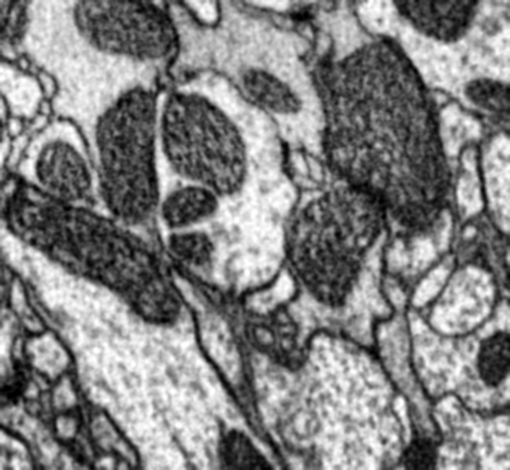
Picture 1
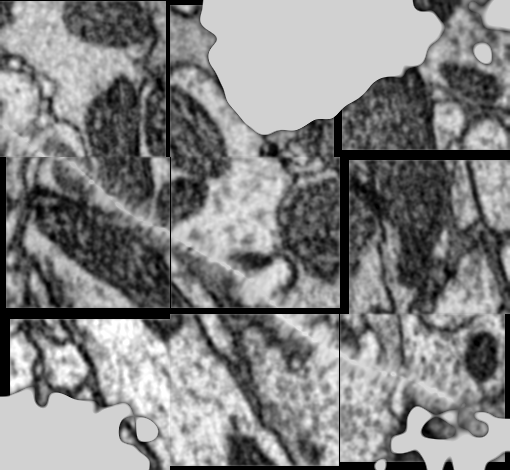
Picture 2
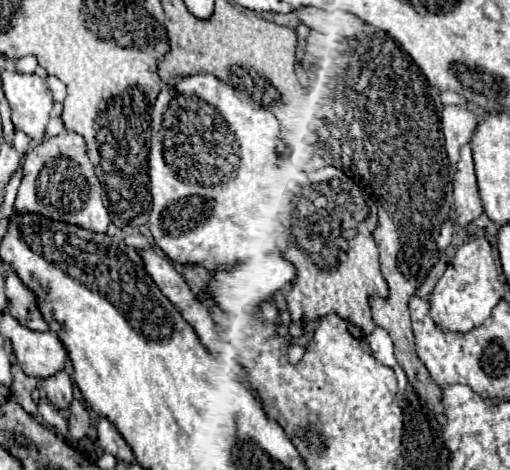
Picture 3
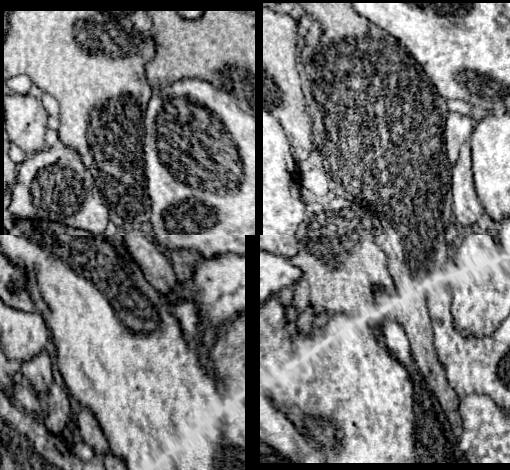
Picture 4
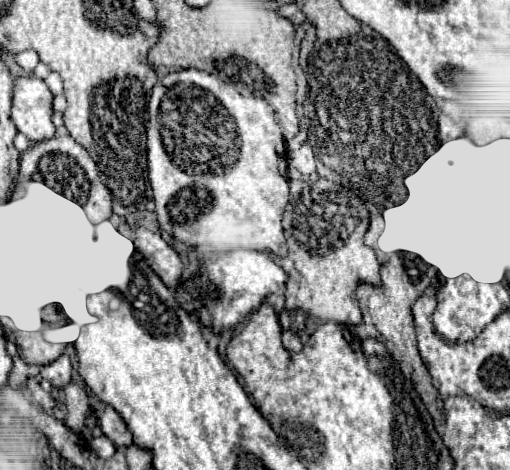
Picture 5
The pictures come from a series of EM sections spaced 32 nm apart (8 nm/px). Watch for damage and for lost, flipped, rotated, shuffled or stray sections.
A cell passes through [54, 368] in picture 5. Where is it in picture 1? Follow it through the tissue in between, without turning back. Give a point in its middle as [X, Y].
[65, 399]

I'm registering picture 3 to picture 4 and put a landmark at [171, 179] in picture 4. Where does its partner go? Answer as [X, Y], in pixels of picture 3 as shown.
[172, 177]

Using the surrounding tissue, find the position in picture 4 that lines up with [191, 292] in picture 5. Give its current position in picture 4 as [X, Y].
[174, 291]

